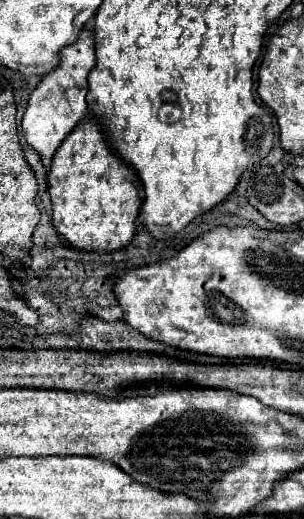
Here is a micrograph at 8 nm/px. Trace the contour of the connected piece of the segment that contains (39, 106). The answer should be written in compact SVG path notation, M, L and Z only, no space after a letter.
M83 28L79 32L79 38L59 52L59 66L55 70L51 70L49 74L45 74L41 78L41 82L37 84L37 88L33 90L21 128L23 128L27 144L33 150L37 150L41 158L49 160L55 154L55 150L59 148L59 144L63 142L63 138L87 114L87 102L85 102L87 76L95 68L95 62L97 62L95 36L89 28Z

